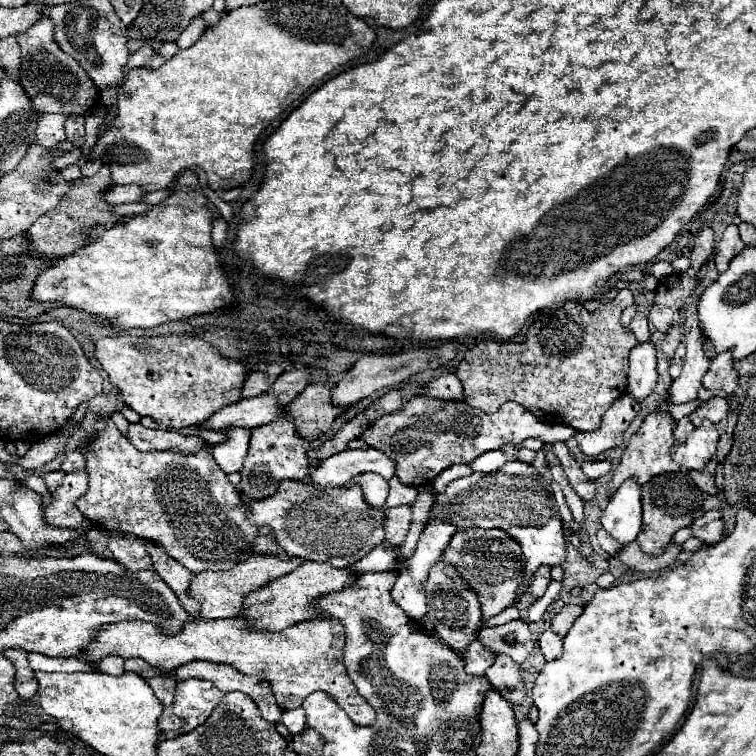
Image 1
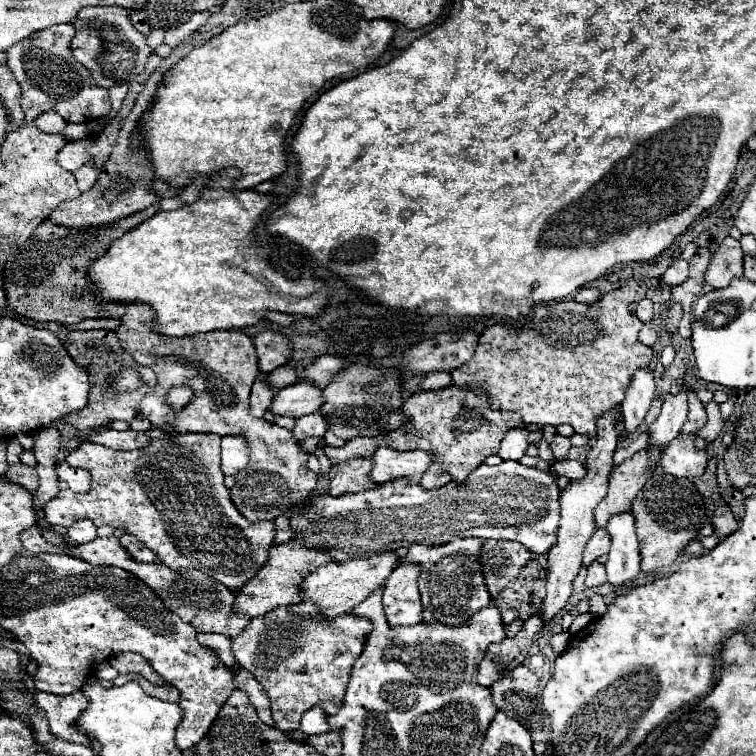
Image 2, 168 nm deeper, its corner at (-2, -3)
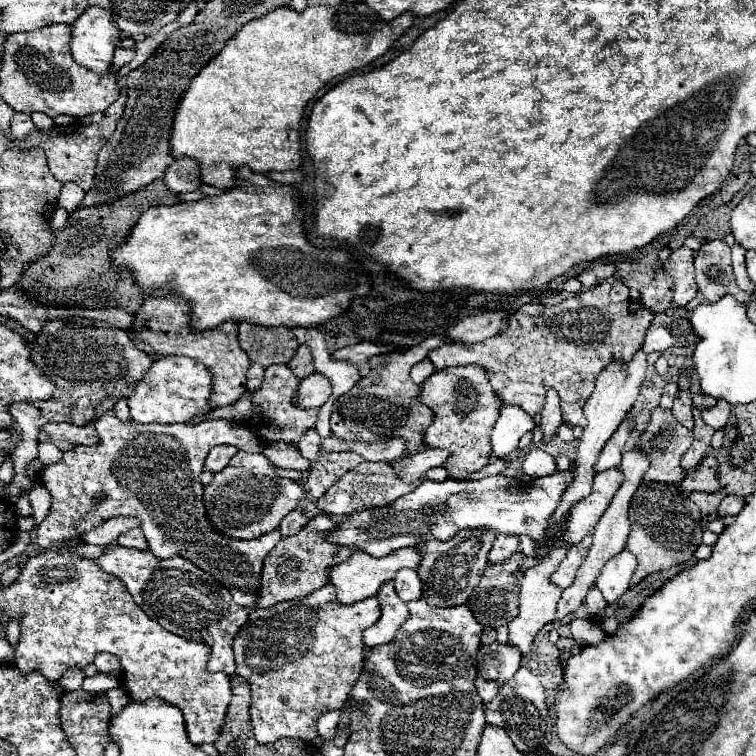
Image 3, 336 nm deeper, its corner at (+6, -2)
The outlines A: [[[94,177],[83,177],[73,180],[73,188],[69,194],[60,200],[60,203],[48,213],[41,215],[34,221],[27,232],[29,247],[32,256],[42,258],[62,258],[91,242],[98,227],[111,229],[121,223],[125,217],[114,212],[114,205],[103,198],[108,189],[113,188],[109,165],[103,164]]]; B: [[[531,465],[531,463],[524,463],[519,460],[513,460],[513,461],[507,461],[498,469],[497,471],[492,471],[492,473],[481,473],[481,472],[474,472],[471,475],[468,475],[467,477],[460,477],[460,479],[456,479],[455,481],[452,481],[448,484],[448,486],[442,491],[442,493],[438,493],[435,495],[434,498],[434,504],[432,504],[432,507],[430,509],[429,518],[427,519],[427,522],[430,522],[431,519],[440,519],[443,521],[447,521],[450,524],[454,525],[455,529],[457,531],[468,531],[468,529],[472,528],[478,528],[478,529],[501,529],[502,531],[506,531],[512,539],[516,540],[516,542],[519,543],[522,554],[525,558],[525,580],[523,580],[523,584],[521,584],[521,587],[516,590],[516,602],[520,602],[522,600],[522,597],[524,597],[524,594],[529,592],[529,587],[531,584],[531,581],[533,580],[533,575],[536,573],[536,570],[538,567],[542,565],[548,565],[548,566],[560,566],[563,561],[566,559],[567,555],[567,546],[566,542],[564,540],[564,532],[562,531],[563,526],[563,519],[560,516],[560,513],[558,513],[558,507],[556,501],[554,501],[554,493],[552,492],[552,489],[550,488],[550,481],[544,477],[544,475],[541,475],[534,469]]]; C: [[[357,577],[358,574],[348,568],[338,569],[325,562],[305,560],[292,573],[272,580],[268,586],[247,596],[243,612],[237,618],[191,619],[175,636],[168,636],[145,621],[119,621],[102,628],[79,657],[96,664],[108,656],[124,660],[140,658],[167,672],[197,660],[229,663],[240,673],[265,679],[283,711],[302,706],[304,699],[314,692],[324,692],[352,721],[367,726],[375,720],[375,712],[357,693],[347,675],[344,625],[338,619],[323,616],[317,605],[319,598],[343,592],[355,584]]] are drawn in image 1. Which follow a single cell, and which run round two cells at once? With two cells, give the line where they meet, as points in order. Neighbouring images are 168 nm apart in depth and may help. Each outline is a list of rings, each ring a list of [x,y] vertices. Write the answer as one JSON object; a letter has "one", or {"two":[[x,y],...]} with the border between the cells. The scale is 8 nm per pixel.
{"A":"one","B":"one","C":{"two":[[321,615],[277,631],[255,627],[247,618],[238,617]]}}

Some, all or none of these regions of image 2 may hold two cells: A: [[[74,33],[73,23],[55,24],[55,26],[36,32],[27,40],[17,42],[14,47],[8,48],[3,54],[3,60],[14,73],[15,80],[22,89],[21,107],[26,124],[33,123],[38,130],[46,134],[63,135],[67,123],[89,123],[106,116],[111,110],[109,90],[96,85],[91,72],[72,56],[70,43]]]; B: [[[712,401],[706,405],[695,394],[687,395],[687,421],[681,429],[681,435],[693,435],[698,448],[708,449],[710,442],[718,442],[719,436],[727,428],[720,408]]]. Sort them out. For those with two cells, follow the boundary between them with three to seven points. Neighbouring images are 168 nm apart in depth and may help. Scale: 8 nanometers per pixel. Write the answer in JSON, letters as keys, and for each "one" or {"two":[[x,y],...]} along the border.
{"A":{"two":[[33,122],[44,111],[52,110],[66,123]]},"B":{"two":[[703,405],[704,422],[694,436]]}}

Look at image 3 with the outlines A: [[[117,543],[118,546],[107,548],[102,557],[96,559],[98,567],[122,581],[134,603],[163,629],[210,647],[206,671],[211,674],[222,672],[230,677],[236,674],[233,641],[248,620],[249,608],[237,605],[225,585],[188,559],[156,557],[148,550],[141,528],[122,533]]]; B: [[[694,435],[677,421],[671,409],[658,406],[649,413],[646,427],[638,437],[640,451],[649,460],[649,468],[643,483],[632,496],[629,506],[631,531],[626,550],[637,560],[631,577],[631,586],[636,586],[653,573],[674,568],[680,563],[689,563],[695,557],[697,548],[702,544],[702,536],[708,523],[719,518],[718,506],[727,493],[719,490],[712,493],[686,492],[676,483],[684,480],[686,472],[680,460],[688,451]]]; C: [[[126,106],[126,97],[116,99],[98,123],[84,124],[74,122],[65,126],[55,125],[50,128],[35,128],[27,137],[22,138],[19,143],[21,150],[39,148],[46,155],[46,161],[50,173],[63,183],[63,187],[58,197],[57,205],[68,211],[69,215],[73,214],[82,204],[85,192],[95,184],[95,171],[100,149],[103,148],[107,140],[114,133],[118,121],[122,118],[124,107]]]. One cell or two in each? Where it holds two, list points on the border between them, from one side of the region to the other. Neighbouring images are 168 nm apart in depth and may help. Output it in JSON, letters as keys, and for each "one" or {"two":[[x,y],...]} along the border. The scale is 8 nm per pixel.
{"A":{"two":[[119,544],[135,549],[147,550]]},"B":{"two":[[643,482],[655,481],[674,484]]},"C":{"two":[[63,184],[70,181],[74,182],[84,192]]}}

